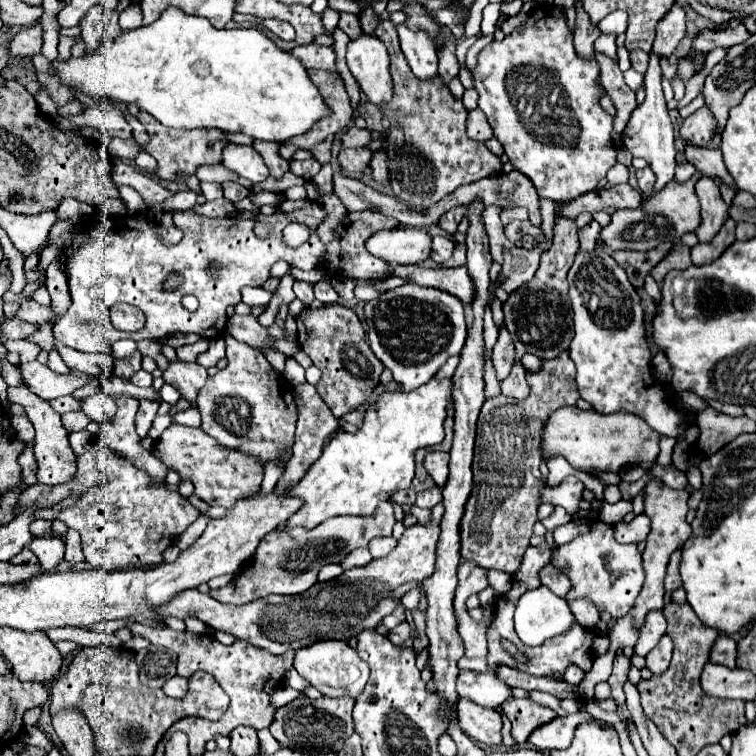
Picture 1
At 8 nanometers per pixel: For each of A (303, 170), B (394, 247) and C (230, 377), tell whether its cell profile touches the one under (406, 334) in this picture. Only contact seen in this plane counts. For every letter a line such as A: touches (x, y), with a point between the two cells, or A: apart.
A: apart
B: apart
C: apart

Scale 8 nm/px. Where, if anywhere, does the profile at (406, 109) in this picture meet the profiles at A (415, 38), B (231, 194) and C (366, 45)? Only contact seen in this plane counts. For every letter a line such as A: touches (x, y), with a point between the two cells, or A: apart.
A: touches (414, 74)
B: apart
C: touches (389, 67)

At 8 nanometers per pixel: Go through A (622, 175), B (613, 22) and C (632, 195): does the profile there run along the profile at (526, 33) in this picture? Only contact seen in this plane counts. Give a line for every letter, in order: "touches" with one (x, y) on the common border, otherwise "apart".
A: touches (609, 169)
B: apart
C: touches (580, 195)

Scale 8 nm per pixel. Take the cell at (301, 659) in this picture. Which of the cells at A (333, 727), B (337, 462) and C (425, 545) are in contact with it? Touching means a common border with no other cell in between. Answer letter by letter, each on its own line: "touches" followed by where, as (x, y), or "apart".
A: touches (339, 697)
B: apart
C: touches (319, 641)

